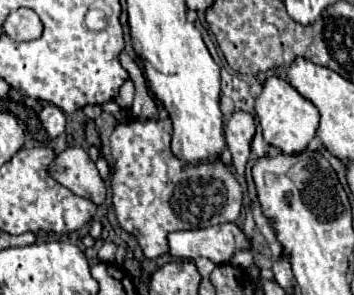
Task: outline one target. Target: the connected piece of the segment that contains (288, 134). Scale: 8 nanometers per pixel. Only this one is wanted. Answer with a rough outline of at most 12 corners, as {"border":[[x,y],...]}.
{"border":[[269,76],[255,98],[265,142],[295,154],[319,126],[315,104]]}

